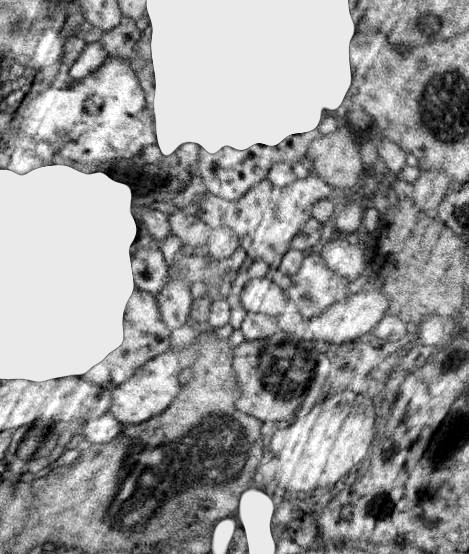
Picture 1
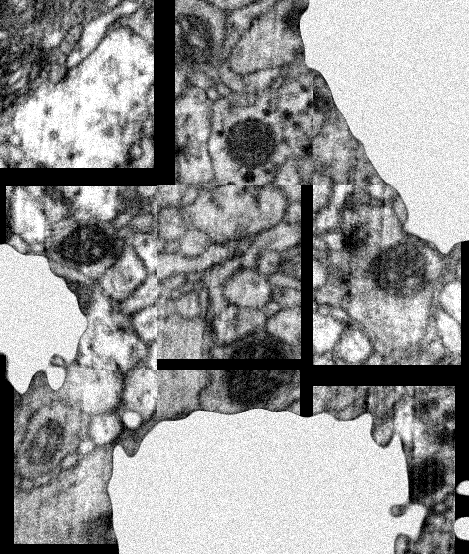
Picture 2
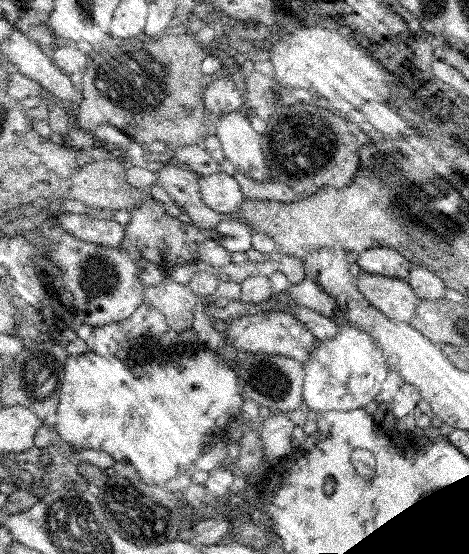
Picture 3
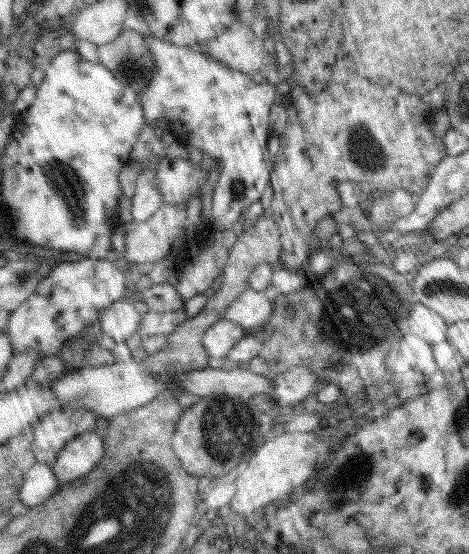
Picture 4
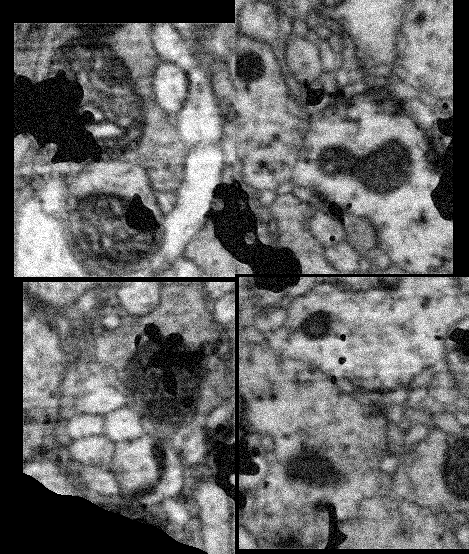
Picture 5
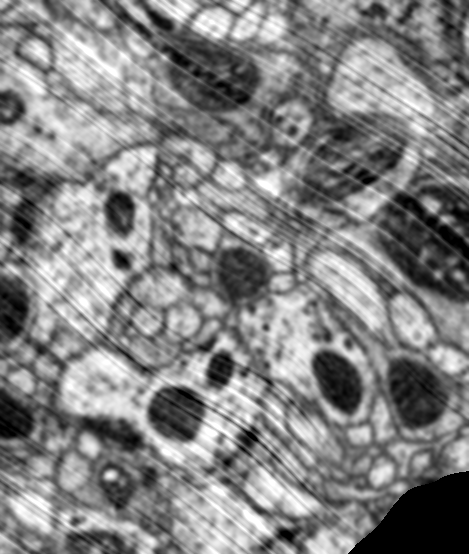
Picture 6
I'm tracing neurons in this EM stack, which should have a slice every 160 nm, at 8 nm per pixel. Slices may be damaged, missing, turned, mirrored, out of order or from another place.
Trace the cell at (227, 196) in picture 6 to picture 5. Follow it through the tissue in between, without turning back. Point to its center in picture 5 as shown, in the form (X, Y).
(205, 251)

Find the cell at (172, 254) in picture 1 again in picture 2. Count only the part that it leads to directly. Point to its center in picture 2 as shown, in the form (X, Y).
(158, 267)

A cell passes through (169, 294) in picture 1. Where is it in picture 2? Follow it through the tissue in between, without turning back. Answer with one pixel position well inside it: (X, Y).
(150, 324)

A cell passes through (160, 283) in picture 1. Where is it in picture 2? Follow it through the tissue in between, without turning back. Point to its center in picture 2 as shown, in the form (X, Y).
(129, 273)

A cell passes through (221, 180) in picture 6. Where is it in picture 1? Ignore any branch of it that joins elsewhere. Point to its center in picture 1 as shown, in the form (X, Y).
(258, 295)

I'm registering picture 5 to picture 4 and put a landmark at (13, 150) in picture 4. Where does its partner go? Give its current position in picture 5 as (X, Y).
(427, 142)

